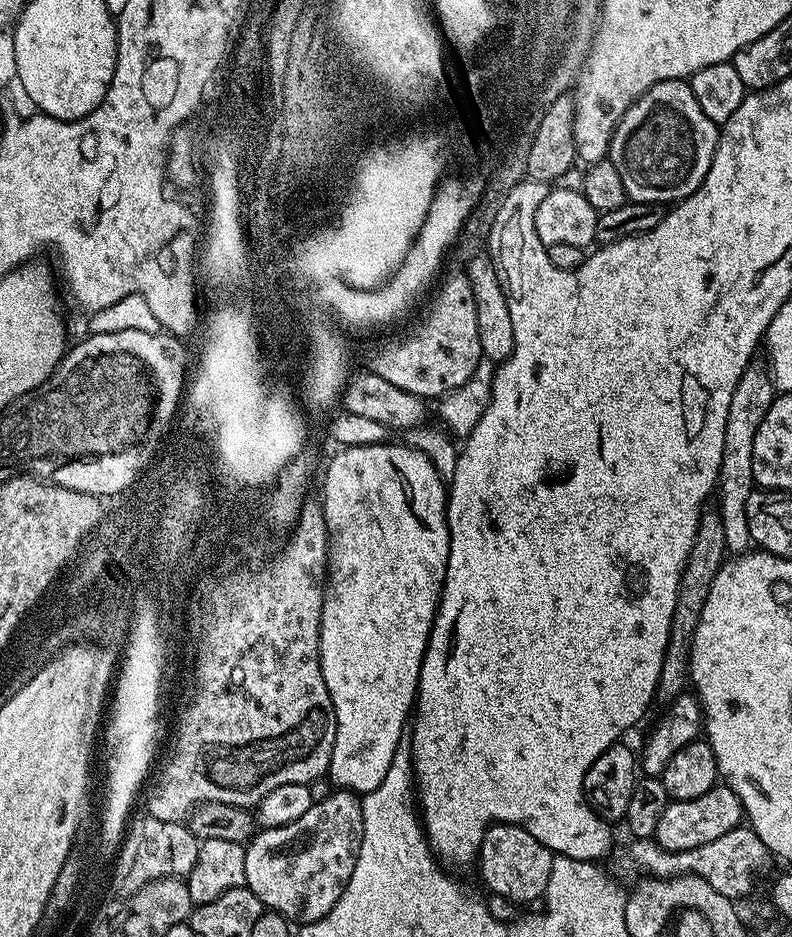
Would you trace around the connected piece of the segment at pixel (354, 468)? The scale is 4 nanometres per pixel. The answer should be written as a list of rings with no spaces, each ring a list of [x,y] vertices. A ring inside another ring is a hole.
[[[404,442],[390,443],[341,447],[338,451],[340,453],[329,462],[328,469],[324,472],[322,503],[328,527],[328,567],[320,623],[320,665],[322,678],[326,682],[326,690],[330,690],[330,702],[336,715],[334,750],[326,776],[337,789],[357,794],[378,790],[382,778],[386,778],[386,770],[390,770],[390,762],[394,762],[394,754],[402,747],[403,740],[400,739],[403,736],[405,739],[406,725],[416,703],[416,687],[420,681],[422,658],[432,633],[432,623],[436,617],[436,608],[440,604],[440,592],[444,588],[444,575],[448,565],[448,493],[445,477],[444,480],[440,477],[439,470],[432,465],[431,458],[424,450],[409,447]]]

